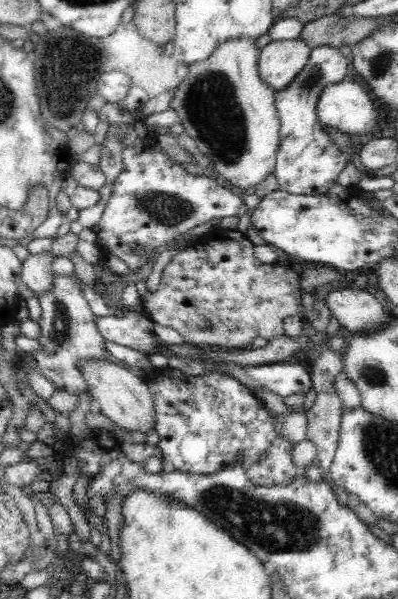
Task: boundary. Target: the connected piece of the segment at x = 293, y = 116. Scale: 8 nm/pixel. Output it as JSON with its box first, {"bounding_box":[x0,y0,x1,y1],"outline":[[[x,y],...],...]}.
{"bounding_box":[274,46,349,195],"outline":[[[318,46],[310,51],[306,66],[300,74],[280,91],[274,91],[274,106],[280,120],[274,174],[282,191],[294,195],[322,195],[335,185],[339,173],[346,167],[346,156],[319,122],[315,107],[321,91],[328,84],[337,84],[349,74],[349,57],[342,56],[338,48]]]}

